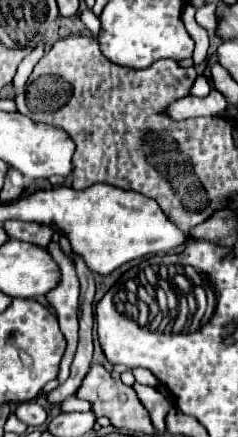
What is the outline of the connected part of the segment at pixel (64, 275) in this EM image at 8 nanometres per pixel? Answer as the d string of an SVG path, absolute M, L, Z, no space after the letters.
M52 241L52 245L48 245L48 253L60 267L60 281L52 291L48 291L46 299L48 299L50 307L56 311L60 329L68 341L68 347L66 347L66 353L64 353L64 359L60 365L60 375L58 375L58 383L62 385L70 375L70 363L72 363L72 357L76 353L76 343L78 343L78 319L76 319L78 277L74 271L74 263L62 253L58 243Z

